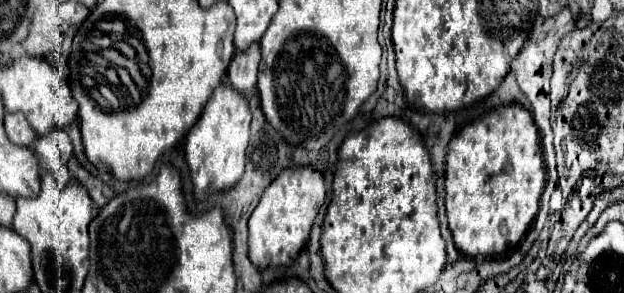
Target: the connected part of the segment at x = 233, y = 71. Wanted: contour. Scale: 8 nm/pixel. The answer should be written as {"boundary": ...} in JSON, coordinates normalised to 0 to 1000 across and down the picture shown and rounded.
{"boundary":[[[402,147],[393,174],[380,174],[364,235],[364,270],[386,317],[399,317],[412,283],[412,229],[418,208],[418,174],[412,147]]]}

